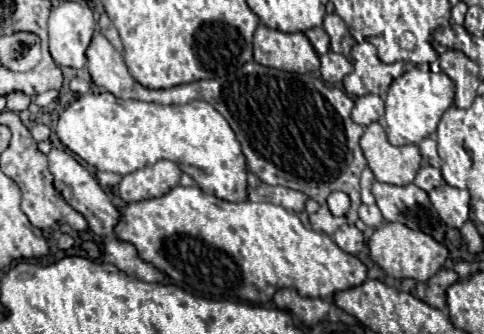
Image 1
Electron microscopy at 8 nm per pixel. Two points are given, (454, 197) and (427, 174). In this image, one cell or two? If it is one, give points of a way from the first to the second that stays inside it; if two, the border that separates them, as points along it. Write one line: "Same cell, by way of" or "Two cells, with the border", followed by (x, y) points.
Two cells, with the border (428, 193), (430, 192), (430, 190), (437, 188), (438, 186), (440, 186), (440, 184), (443, 184), (444, 182)

